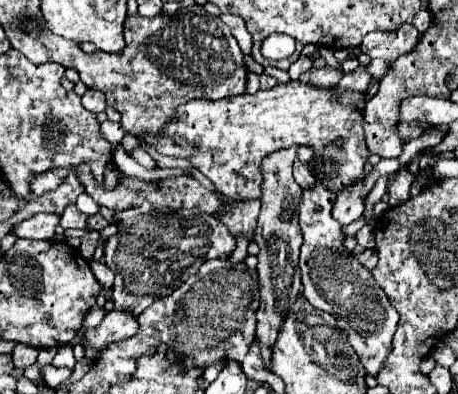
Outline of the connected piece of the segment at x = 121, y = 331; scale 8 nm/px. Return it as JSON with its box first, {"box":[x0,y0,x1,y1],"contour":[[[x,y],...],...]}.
{"box":[84,309,138,357],"contour":[[[112,309],[102,319],[102,323],[98,327],[94,327],[92,331],[86,333],[84,343],[94,345],[96,347],[96,357],[98,357],[102,347],[106,347],[110,343],[116,343],[116,341],[122,341],[122,339],[128,339],[136,331],[138,331],[138,321],[136,321],[132,311],[128,311],[128,309],[122,309],[122,311]]]}

